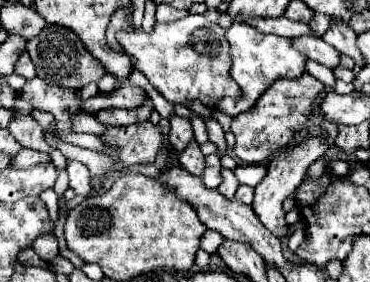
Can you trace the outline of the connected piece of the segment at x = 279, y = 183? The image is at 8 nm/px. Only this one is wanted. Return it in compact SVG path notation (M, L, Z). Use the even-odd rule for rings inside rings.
M307 136L303 142L293 144L291 148L283 148L281 152L277 152L269 164L267 164L267 174L265 178L255 186L255 200L253 200L253 210L259 216L259 220L263 222L263 226L275 234L277 238L285 238L289 234L289 226L285 224L285 212L283 212L283 200L289 198L295 188L301 184L307 168L321 158L327 150L329 150L329 142L325 136Z

